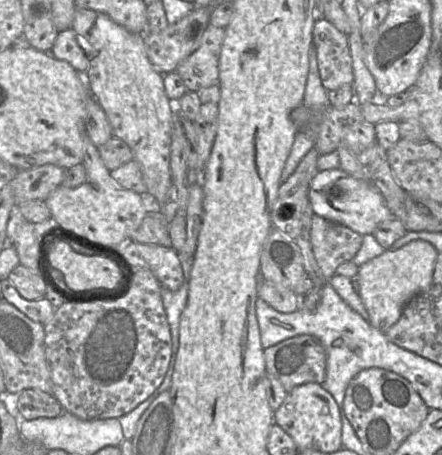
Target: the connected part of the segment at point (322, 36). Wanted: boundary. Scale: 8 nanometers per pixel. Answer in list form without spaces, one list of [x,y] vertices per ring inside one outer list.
[[[323,17],[316,19],[312,30],[318,70],[323,87],[330,91],[353,83],[352,58],[347,35]]]

